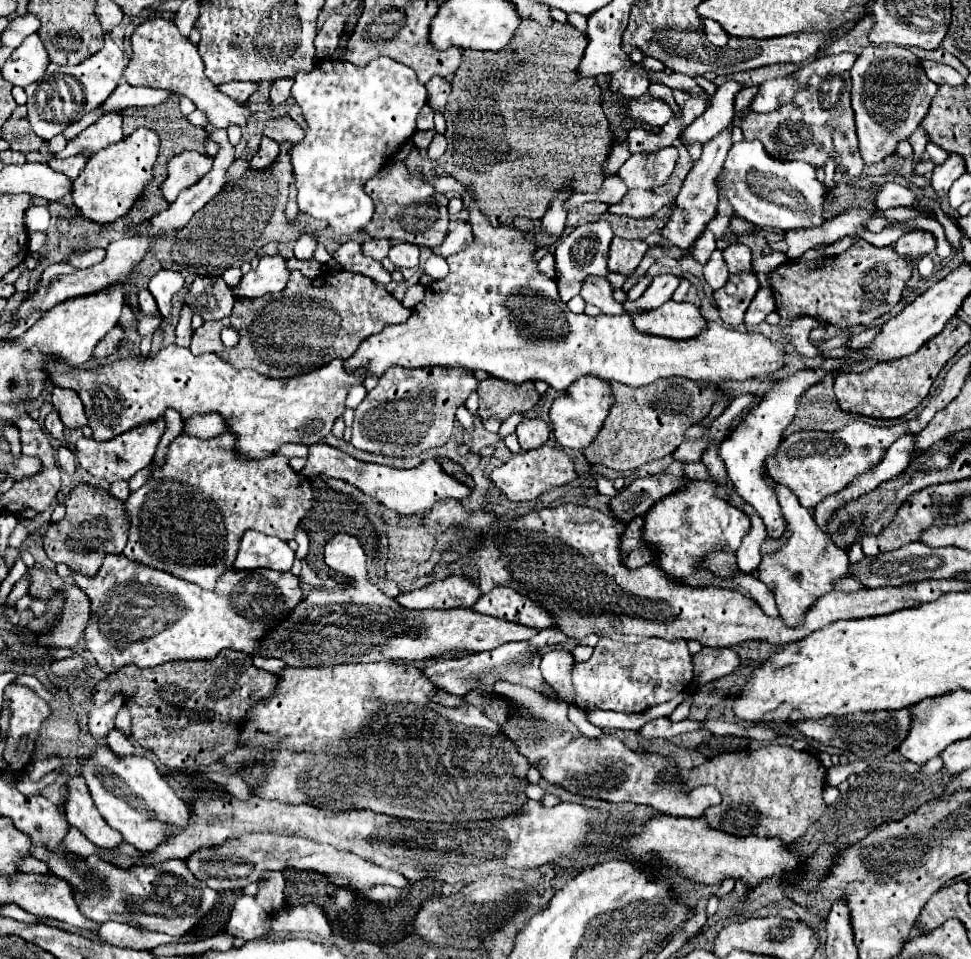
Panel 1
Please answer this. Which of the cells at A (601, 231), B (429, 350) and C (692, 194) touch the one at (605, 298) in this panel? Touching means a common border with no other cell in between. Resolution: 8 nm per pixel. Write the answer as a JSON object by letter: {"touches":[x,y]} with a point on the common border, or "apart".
{"A":{"touches":[587,278]},"B":{"touches":[612,314]},"C":"apart"}

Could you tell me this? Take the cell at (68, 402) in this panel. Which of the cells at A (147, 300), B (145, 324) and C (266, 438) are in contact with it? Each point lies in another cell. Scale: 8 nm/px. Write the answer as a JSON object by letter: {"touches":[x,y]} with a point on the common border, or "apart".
{"A":"apart","B":"apart","C":{"touches":[79,399]}}

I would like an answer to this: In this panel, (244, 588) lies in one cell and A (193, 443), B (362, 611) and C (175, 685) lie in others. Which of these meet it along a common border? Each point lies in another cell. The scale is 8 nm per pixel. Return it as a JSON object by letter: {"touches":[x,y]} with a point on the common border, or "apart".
{"A":{"touches":[175,576]},"B":{"touches":[278,624]},"C":{"touches":[182,660]}}

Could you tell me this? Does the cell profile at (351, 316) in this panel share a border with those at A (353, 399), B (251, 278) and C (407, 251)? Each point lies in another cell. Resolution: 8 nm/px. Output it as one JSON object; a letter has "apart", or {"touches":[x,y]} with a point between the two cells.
{"A":"apart","B":{"touches":[267,293]},"C":"apart"}

